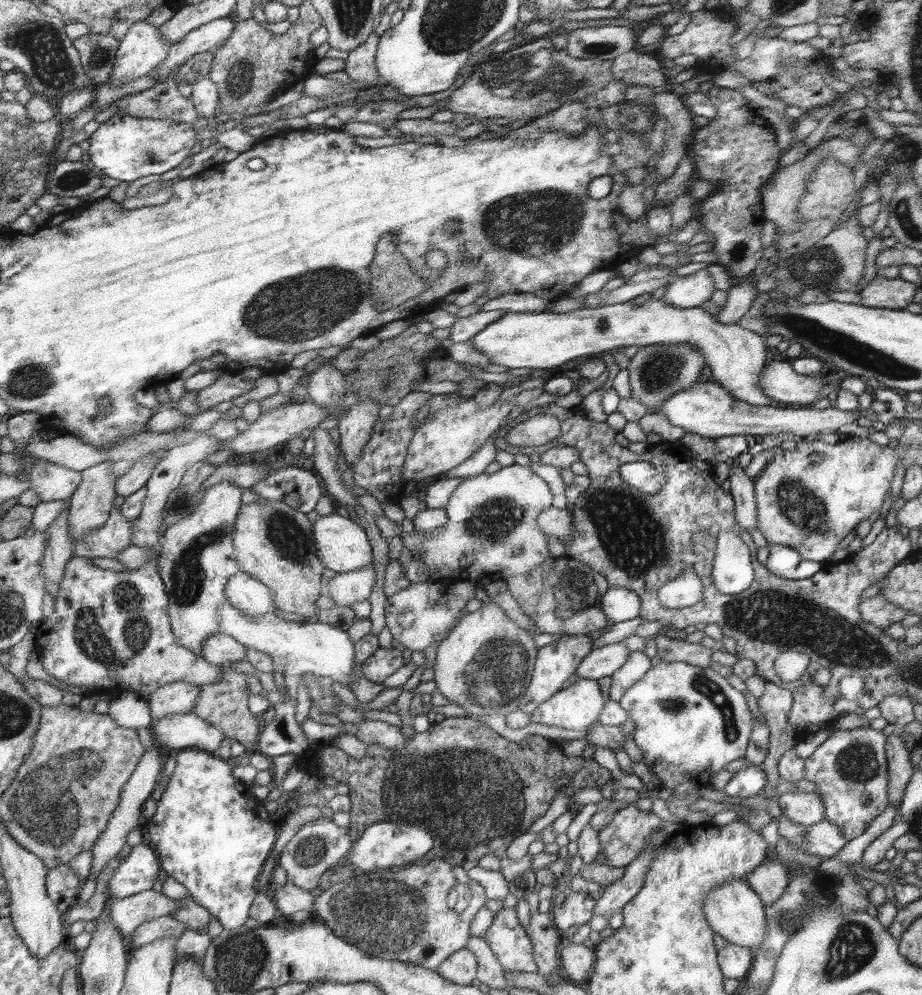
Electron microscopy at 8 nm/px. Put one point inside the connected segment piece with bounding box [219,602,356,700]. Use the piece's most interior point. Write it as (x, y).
(296, 648)

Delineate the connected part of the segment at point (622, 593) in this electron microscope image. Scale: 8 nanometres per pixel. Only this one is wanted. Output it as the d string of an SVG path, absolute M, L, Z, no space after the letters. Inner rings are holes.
M609 587L602 598L602 609L614 623L629 621L639 617L642 598L632 589Z

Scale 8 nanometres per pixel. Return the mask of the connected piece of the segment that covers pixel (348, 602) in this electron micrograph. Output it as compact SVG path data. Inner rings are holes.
M374 560L367 567L351 572L337 574L326 583L327 593L336 606L352 606L355 602L368 600L374 588L378 573Z

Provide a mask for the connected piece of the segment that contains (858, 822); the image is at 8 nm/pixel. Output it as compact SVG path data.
M856 728L854 730L837 730L818 746L818 749L804 760L805 778L814 782L818 794L823 798L826 819L840 828L842 836L850 841L864 835L872 821L879 818L888 806L888 761L885 746L887 737L874 728Z

